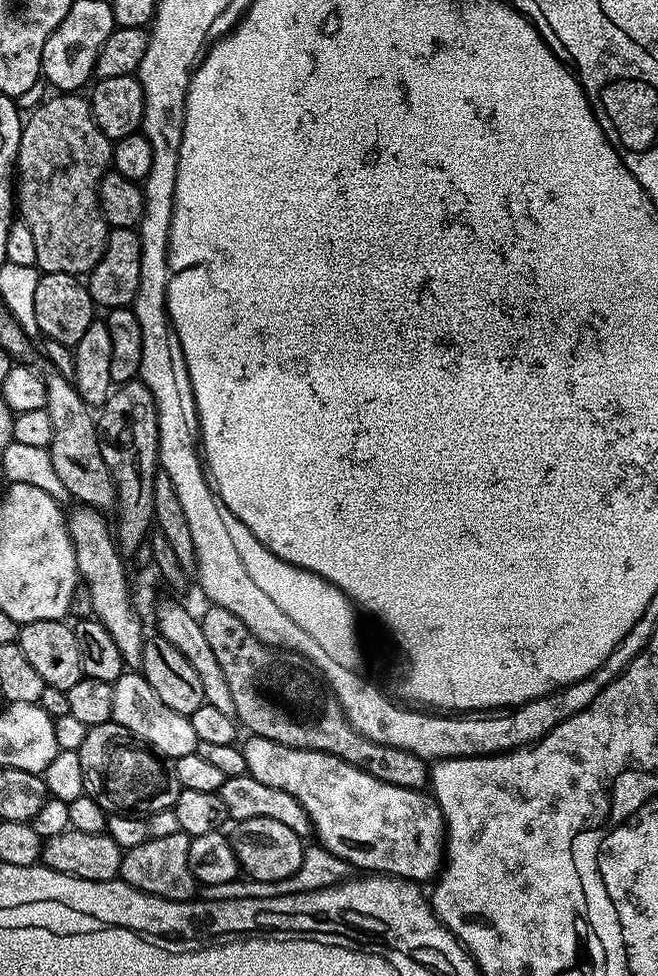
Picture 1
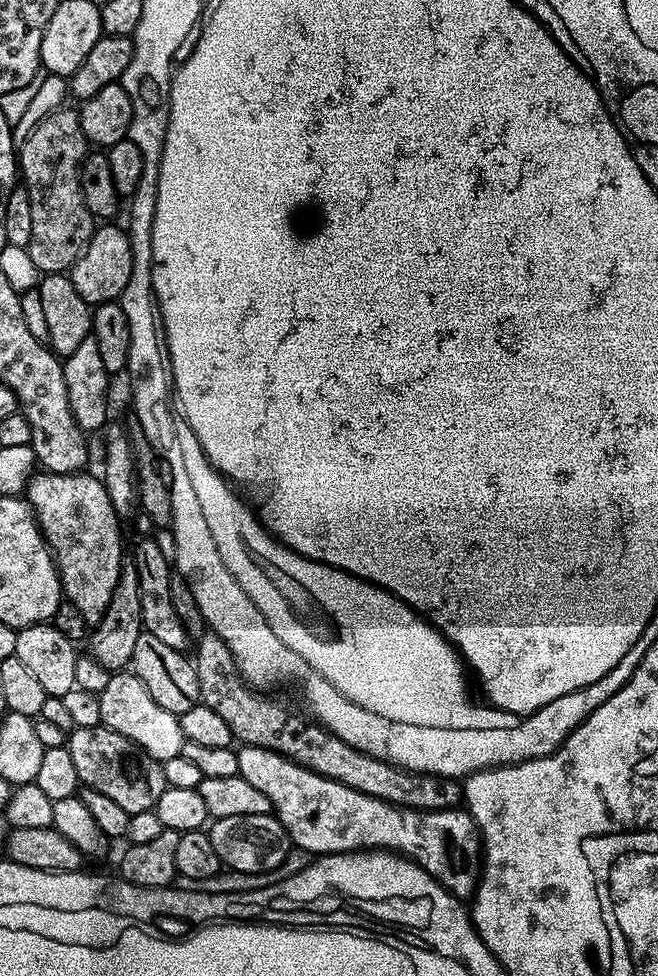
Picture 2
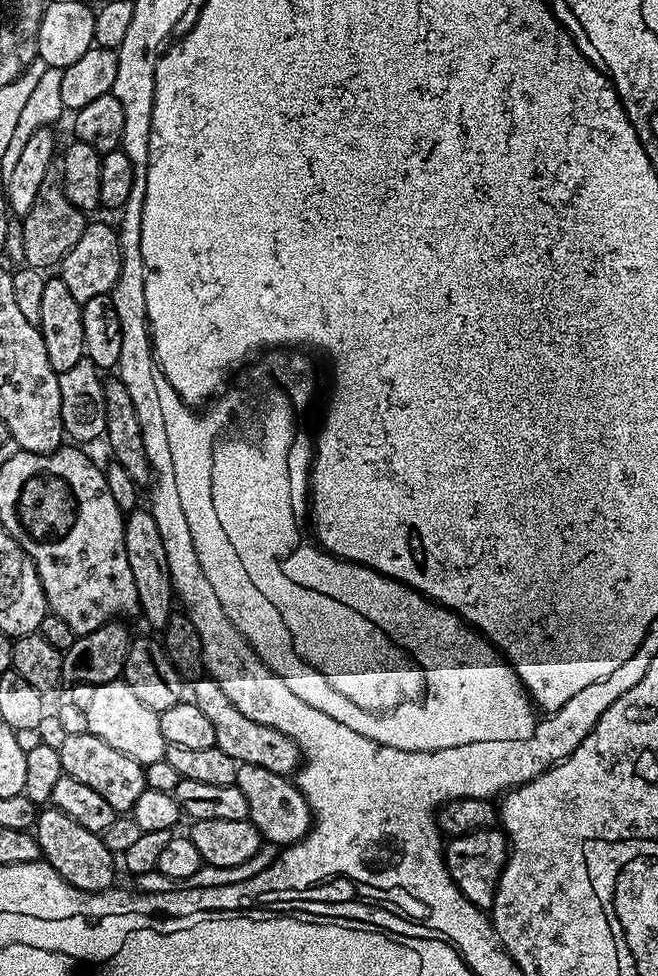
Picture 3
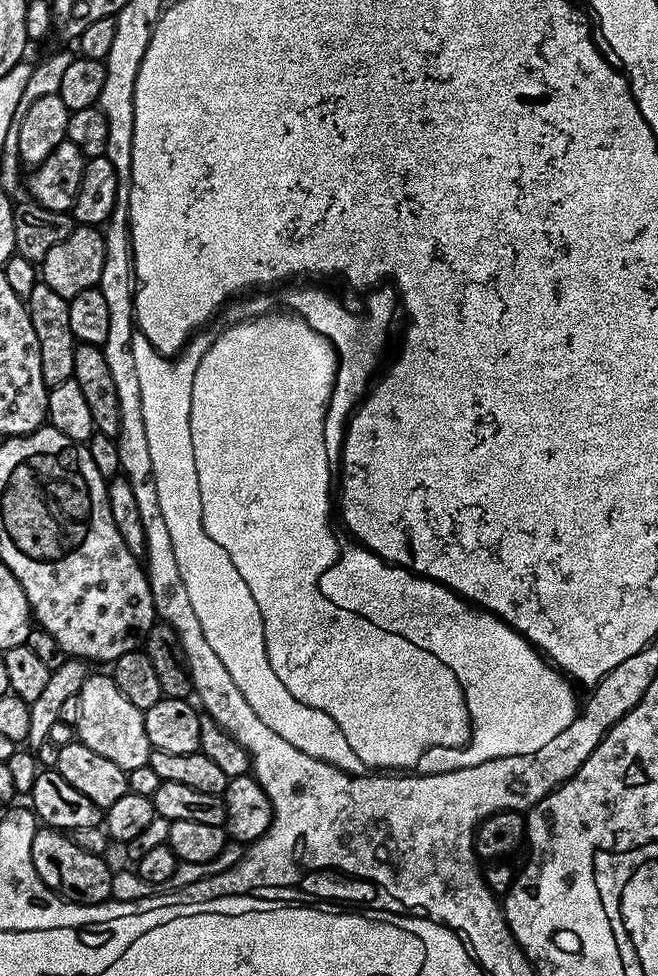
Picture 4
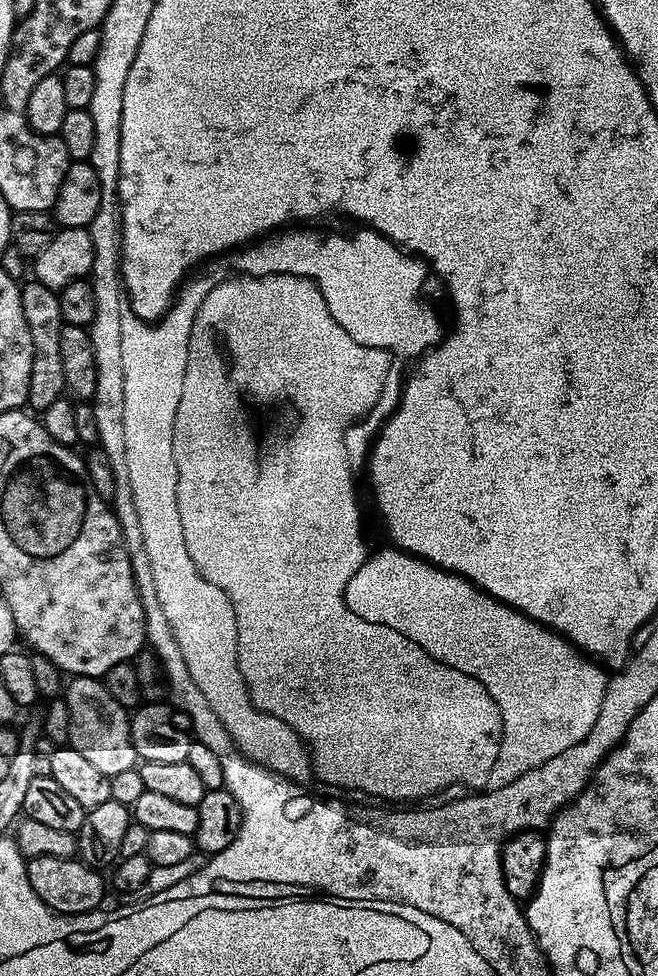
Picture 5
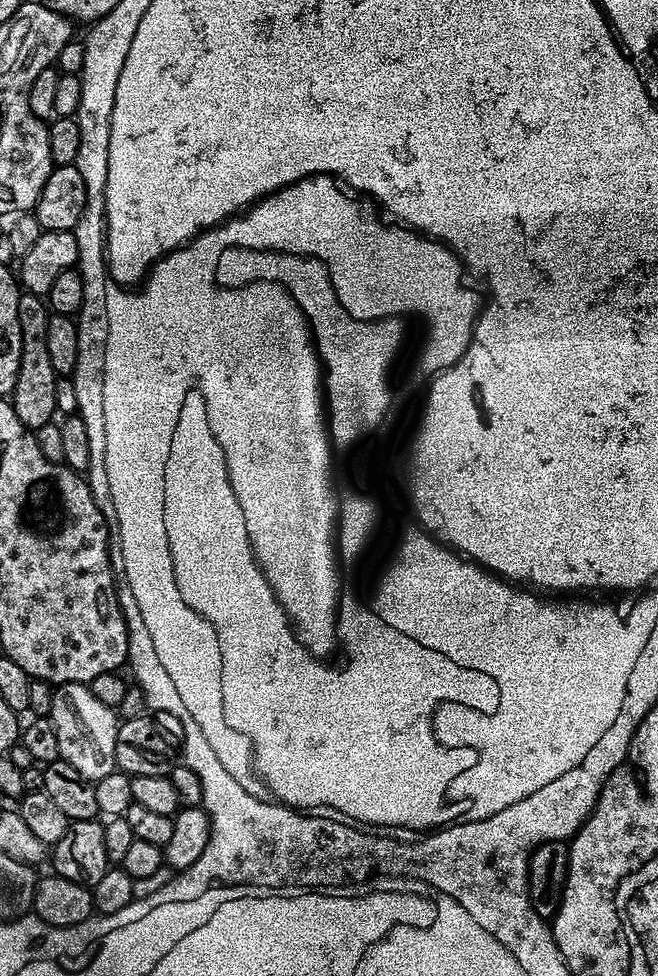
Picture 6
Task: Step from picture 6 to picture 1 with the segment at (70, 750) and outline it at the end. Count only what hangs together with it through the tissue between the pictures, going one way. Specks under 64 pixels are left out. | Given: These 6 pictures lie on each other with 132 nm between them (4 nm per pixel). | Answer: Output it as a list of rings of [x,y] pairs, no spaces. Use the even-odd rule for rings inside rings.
[[[136,678],[129,684],[123,684],[121,683],[115,689],[116,697],[110,700],[111,719],[115,723],[122,725],[137,741],[147,745],[153,753],[161,757],[169,756],[169,761],[175,762],[178,758],[196,750],[198,741],[189,717],[170,710],[170,706],[166,706],[166,702],[162,702],[162,698],[158,698],[158,694],[154,694],[152,687],[144,683],[143,679]]]

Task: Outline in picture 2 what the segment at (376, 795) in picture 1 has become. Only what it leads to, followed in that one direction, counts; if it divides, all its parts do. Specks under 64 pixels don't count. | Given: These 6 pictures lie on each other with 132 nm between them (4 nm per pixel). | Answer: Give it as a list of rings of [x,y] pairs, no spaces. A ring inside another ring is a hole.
[[[243,745],[236,757],[239,776],[266,794],[276,819],[288,831],[289,840],[303,852],[332,856],[336,852],[387,850],[414,861],[457,898],[468,898],[475,893],[480,883],[482,841],[468,811],[455,807],[437,812],[415,812],[413,808],[387,804],[342,782],[322,778],[262,746]]]

